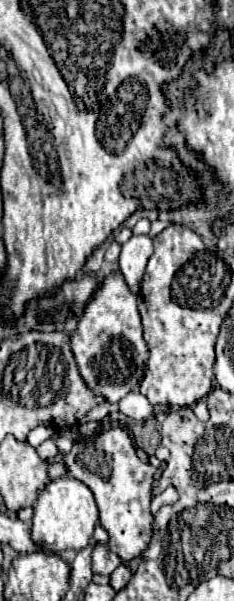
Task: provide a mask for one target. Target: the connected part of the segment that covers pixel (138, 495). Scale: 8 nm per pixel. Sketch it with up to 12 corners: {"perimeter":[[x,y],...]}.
{"perimeter":[[128,431],[74,441],[68,475],[88,485],[110,551],[148,547],[156,467]]}

